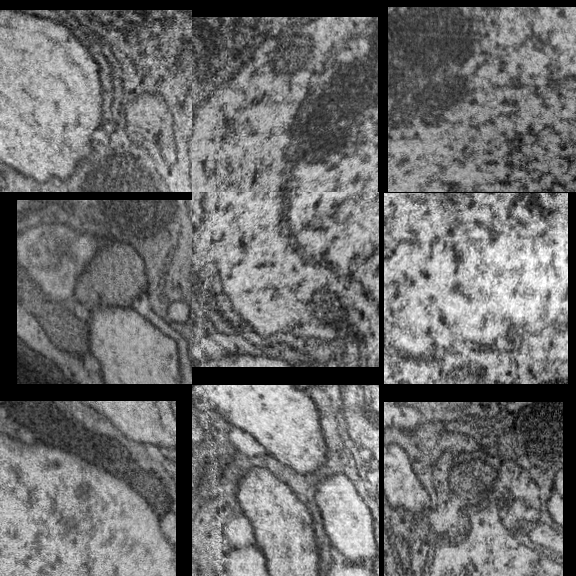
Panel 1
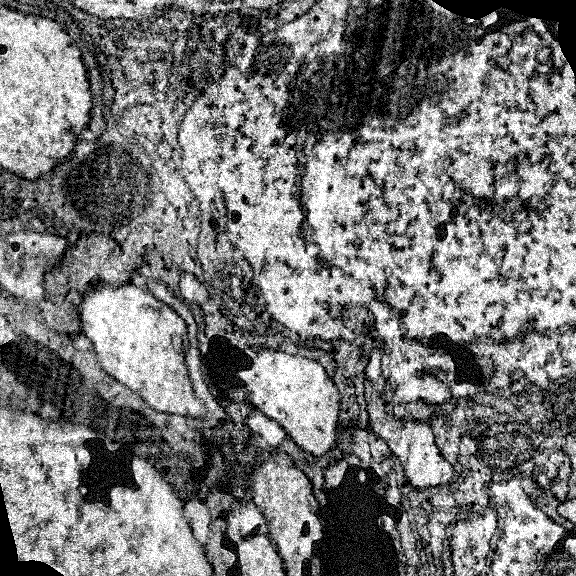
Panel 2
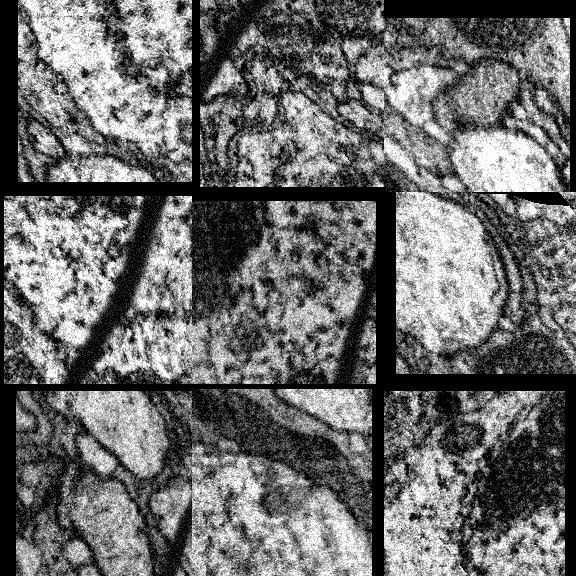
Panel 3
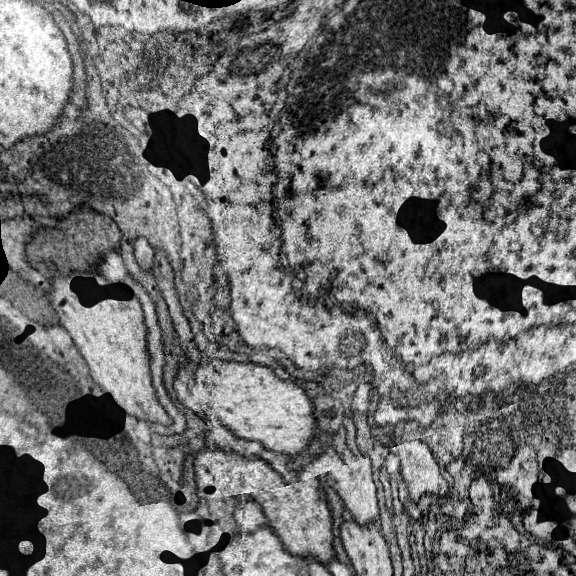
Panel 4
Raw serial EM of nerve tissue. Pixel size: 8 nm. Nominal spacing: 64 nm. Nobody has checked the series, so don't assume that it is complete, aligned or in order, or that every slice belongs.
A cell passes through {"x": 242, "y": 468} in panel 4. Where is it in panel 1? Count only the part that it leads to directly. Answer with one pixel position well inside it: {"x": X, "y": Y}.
{"x": 283, "y": 524}

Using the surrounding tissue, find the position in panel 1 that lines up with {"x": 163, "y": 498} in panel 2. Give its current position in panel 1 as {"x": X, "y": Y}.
{"x": 140, "y": 518}

